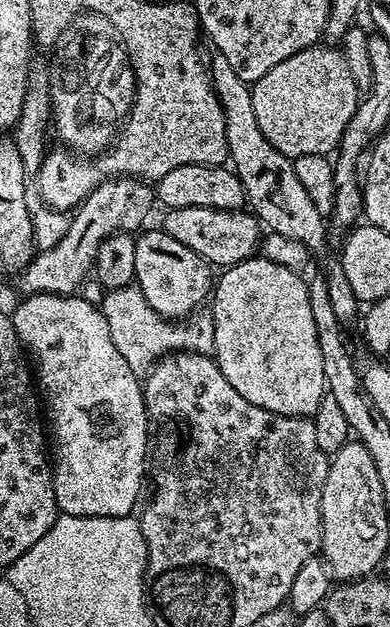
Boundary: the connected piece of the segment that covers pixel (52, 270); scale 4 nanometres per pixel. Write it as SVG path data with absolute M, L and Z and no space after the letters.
M129 176L107 178L69 215L68 230L59 242L54 247L35 253L26 265L26 269L17 275L16 281L19 288L23 290L21 293L29 296L31 294L74 294L81 291L82 283L91 277L96 252L100 252L102 241L112 237L113 234L134 234L141 231L147 225L146 217L149 216L153 206L156 206L156 190L149 181Z

